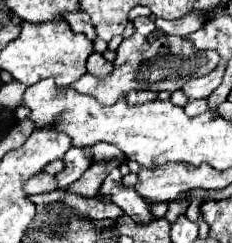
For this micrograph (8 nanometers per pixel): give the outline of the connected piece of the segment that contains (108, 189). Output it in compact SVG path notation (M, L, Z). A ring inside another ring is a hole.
M113 168L105 178L99 194L103 198L109 198L113 204L117 204L135 222L151 222L153 216L147 210L147 202L133 188L123 186L121 180L123 180L123 174L119 172L119 168Z

